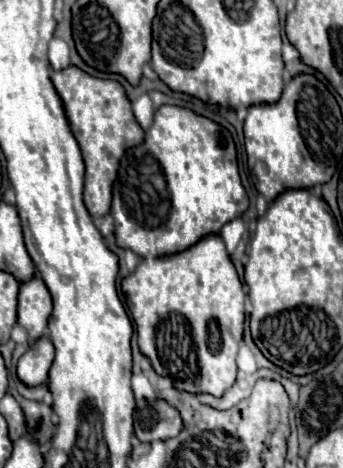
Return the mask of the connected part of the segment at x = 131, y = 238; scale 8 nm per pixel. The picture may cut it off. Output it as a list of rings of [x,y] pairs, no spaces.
[[[162,106],[140,146],[128,150],[114,182],[112,218],[116,242],[140,258],[172,256],[188,250],[248,210],[240,182],[236,148],[228,130],[178,106]]]

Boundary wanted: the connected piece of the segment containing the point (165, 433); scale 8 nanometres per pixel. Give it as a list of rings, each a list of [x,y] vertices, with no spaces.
[[[164,400],[144,402],[134,410],[134,434],[144,444],[174,438],[180,434],[180,430],[180,414]]]

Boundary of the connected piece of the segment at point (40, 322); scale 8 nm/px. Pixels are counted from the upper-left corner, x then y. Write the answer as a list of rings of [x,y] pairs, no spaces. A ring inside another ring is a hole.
[[[36,274],[30,282],[20,284],[18,324],[28,332],[32,340],[38,340],[40,336],[46,334],[50,314],[52,314],[52,298],[42,278]]]

